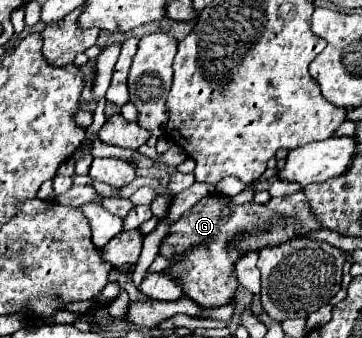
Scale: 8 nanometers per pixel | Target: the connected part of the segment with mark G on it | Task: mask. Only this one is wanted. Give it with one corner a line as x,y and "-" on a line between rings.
303,190
289,196
271,198
267,204
257,204
255,200
247,204
231,204
227,196
213,192
201,198
179,220
169,224
169,234
161,242
159,254
167,260
181,256
181,260
171,264
165,272
181,284
183,296
207,310
233,302
237,292
235,264
241,258
241,252
257,252
317,230
321,230
321,224
317,224

